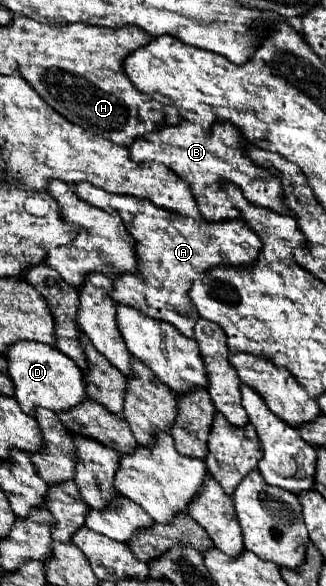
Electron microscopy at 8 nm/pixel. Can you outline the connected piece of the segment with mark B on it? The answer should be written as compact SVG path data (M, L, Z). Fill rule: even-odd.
M182 119L178 125L166 125L160 127L140 139L136 139L130 145L130 157L136 163L142 161L156 161L172 169L178 177L188 181L192 195L196 197L196 207L200 209L200 215L206 221L226 221L226 219L238 219L240 213L234 209L234 205L228 201L226 193L220 189L220 181L230 181L236 187L242 189L244 197L256 205L270 207L276 213L292 215L280 201L282 201L282 185L276 177L272 177L268 171L254 167L254 163L246 157L242 149L242 135L234 125L228 125L228 121L216 121L210 131L204 131L202 125L194 125L186 119Z

